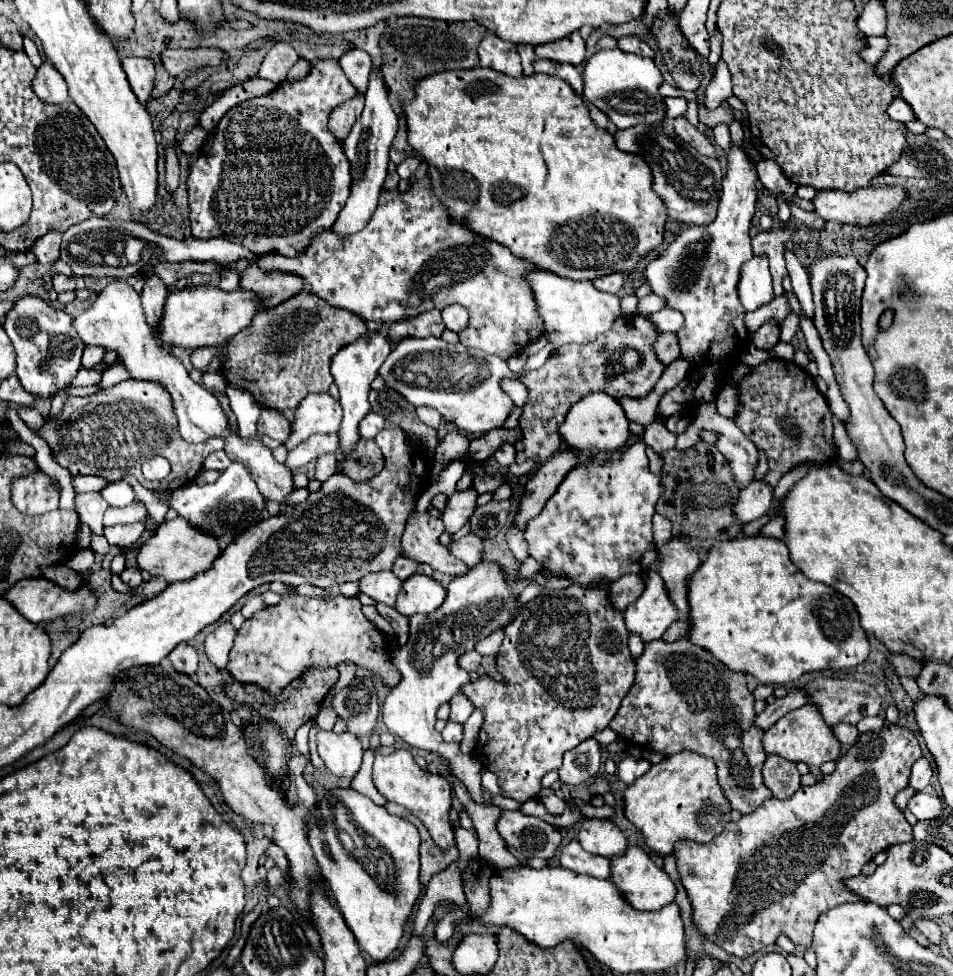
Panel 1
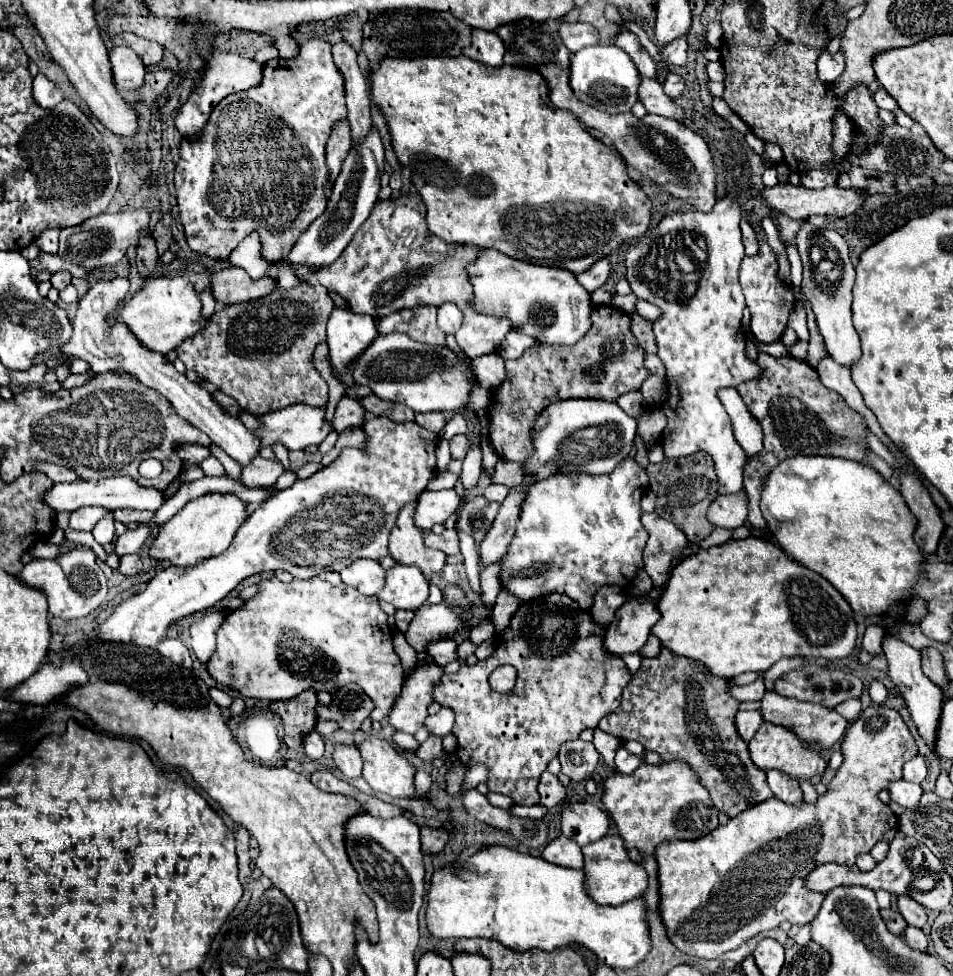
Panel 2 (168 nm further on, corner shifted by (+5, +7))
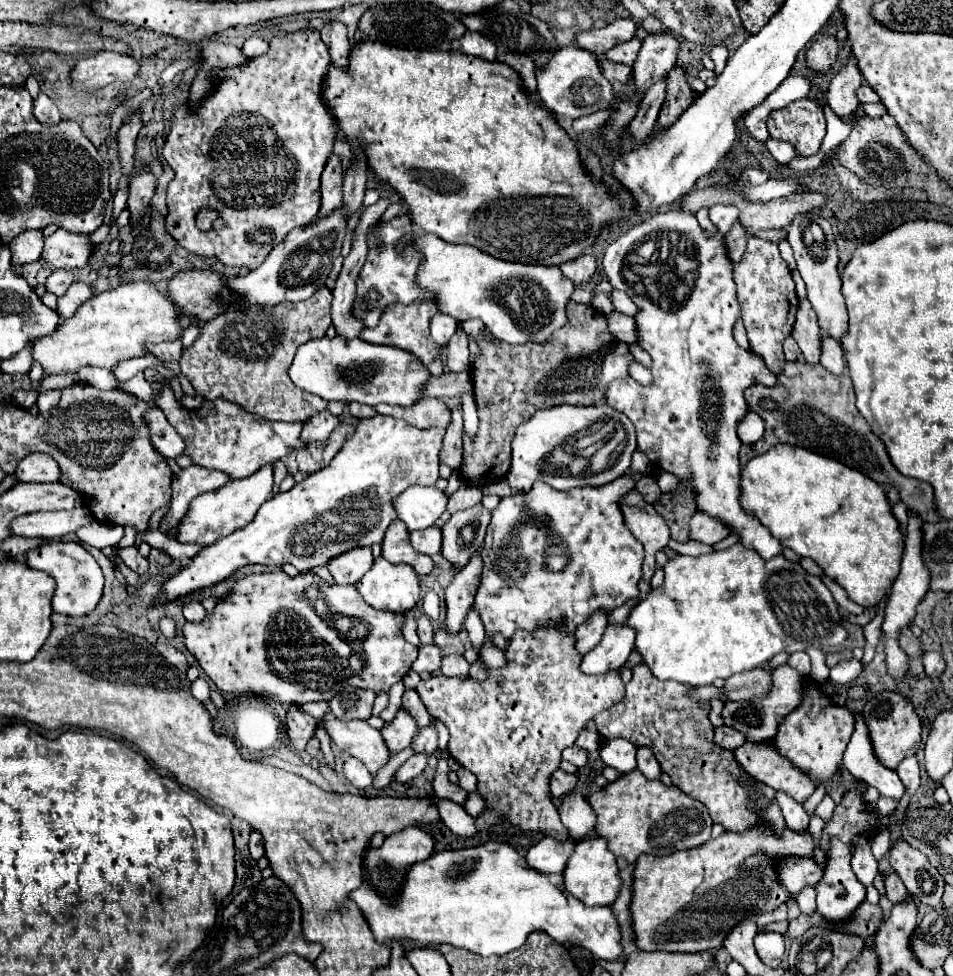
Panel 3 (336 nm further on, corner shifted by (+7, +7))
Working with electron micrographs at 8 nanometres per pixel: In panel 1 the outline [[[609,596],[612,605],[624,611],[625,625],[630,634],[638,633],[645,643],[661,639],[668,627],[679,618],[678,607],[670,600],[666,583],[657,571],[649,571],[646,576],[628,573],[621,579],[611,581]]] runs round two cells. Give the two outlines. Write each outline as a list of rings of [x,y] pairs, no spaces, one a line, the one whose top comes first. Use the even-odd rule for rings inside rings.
[[[649,571],[640,597],[624,610],[628,631],[638,633],[645,643],[649,643],[661,639],[678,618],[678,607],[670,600],[664,579],[657,571]]]
[[[628,573],[621,579],[611,581],[609,596],[612,605],[624,611],[628,605],[640,597],[645,587],[646,576],[637,573]]]

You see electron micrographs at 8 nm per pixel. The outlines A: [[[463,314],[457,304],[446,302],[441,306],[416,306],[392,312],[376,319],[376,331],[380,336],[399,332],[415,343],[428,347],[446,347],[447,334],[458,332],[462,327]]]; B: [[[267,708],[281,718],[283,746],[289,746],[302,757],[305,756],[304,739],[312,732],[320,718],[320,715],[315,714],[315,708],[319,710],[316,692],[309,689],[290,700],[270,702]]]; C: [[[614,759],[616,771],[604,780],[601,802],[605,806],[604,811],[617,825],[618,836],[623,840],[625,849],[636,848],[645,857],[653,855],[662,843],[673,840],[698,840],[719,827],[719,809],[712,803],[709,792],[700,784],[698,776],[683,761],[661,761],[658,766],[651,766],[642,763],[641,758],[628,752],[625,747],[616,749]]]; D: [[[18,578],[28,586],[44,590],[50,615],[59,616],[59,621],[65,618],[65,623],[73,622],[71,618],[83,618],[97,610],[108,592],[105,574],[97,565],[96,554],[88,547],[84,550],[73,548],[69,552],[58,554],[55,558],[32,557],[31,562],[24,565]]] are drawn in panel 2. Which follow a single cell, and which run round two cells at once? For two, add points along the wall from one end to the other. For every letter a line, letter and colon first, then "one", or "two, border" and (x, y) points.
A: two, border (438, 307), (436, 324), (445, 334)
B: one
C: two, border (642, 763), (628, 774), (616, 771)
D: one

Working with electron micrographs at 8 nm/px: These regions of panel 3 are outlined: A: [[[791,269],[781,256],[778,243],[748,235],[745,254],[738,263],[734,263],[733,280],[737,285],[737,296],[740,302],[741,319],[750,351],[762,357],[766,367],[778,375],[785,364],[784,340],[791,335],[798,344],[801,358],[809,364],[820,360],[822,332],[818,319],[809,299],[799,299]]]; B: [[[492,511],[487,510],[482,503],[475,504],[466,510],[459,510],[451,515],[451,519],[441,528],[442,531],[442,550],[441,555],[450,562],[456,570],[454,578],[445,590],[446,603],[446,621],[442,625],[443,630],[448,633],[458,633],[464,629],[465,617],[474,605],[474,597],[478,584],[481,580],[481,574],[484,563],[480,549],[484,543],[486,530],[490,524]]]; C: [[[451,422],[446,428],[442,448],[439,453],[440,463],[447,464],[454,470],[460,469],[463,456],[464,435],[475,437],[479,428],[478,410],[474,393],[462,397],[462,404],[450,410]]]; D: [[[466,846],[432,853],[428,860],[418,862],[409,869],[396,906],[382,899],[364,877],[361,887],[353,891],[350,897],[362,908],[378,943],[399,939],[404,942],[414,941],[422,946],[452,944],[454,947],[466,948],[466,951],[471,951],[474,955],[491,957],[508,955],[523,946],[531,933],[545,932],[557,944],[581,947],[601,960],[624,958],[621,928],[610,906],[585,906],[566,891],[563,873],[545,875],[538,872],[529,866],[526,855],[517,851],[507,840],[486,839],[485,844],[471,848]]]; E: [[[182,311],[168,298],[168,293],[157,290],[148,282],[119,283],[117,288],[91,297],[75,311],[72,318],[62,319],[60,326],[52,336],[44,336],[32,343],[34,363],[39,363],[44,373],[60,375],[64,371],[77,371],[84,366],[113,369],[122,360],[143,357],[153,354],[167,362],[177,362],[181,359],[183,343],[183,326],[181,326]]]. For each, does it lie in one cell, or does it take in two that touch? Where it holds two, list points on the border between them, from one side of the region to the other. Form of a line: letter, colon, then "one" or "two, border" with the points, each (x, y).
A: two, border (800, 299), (797, 304), (790, 334)
B: two, border (479, 549), (463, 566), (456, 570)
C: two, border (461, 405), (462, 420), (464, 434)
D: one
E: two, border (180, 339), (150, 344), (147, 347), (150, 353)

